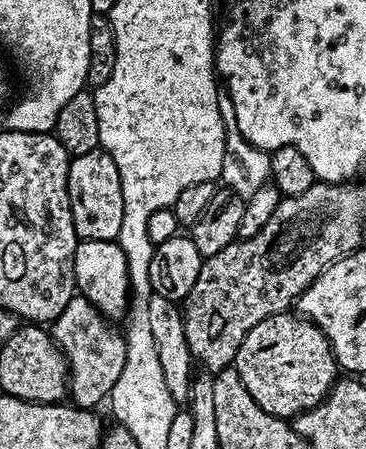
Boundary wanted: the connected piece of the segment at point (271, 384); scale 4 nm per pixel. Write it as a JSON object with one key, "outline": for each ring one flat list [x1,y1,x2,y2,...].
{"outline":[[295,313,271,315,253,325,245,341,241,341,241,349,237,349,233,366,253,401,265,413,288,421,326,399,341,371,327,334,310,319]]}

